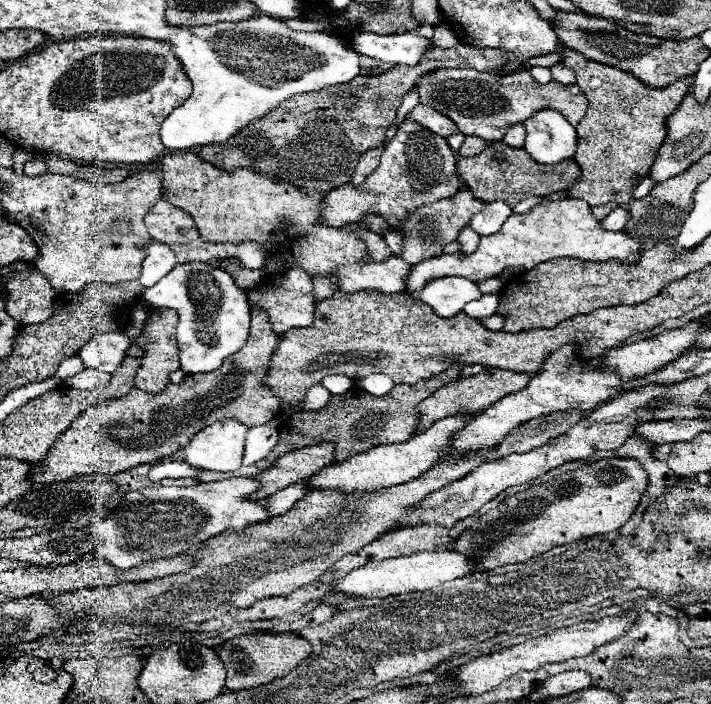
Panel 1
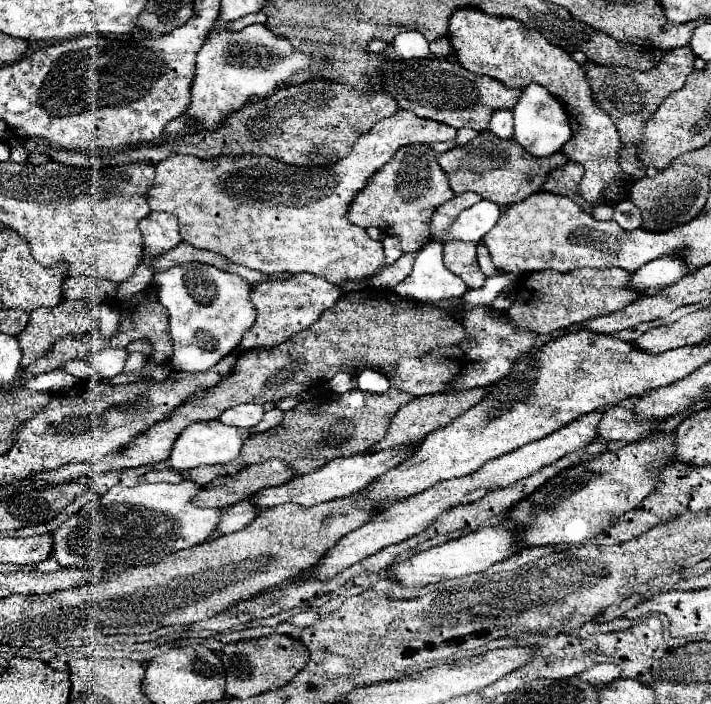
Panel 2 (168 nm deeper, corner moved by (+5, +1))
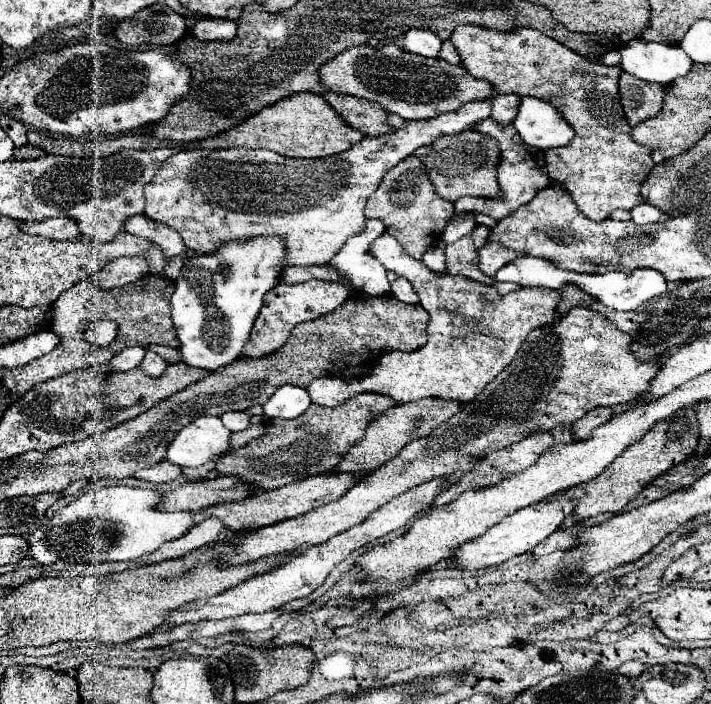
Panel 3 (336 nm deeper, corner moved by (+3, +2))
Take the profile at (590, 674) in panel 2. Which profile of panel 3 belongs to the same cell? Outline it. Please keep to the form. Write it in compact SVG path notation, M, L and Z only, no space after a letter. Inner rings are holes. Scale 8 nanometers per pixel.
M631 660L631 662L621 664L617 672L623 674L623 676L627 676L627 678L637 678L643 670L645 670L645 664L641 664L641 662L637 662L637 660Z

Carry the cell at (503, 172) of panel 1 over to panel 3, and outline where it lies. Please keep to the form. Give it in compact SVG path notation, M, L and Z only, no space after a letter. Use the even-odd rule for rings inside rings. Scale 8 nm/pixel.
M475 130L445 134L437 138L431 144L431 152L423 156L423 166L429 174L435 192L449 202L455 202L461 196L483 196L483 198L499 196L497 164L499 164L499 148L495 140Z

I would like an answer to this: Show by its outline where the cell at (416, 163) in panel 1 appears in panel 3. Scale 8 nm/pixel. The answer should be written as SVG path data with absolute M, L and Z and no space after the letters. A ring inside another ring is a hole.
M409 156L391 168L365 204L365 216L381 220L385 224L385 232L391 234L403 250L417 260L421 260L435 242L439 242L443 226L453 214L453 202L447 202L435 194L421 160L415 156Z

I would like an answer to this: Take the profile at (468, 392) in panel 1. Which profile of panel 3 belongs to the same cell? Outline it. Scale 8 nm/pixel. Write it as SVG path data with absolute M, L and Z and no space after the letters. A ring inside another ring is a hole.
M425 398L425 400L417 400L411 404L399 404L393 406L389 410L385 410L379 418L375 418L363 438L341 458L341 462L331 470L333 472L345 472L345 474L369 474L373 470L377 470L383 462L391 460L407 442L413 442L415 438L425 438L427 434L431 434L431 430L439 424L443 424L445 420L449 420L453 414L459 412L459 402L447 402L447 400L439 400L439 398Z

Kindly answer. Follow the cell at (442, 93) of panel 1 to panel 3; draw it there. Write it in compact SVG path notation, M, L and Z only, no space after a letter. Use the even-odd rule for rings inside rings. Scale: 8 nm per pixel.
M369 44L357 46L357 48L347 48L345 52L337 54L335 60L329 60L319 68L319 78L321 78L321 84L335 94L365 98L369 102L379 104L385 112L399 114L405 120L427 120L427 118L439 116L443 112L455 112L465 102L485 100L485 98L493 96L493 86L489 86L485 80L473 78L463 66L447 64L441 58L423 58L417 54L409 54L393 44L383 46L381 50L373 48Z

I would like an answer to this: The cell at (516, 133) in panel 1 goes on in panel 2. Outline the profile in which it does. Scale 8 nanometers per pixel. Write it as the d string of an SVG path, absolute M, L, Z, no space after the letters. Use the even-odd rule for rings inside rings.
M509 109L495 111L489 129L501 139L513 139L513 113Z

